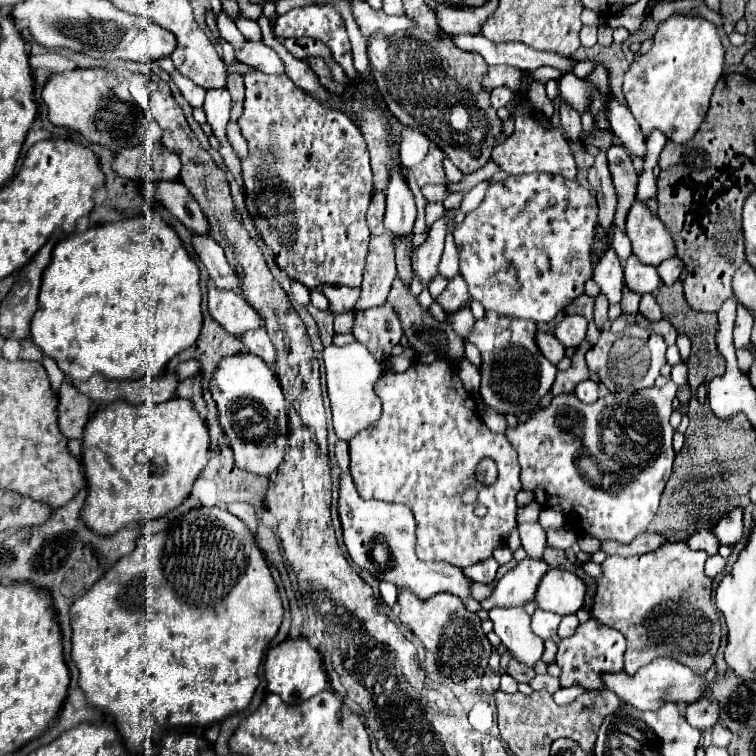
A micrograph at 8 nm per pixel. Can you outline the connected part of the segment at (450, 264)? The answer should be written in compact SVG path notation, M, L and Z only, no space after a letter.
M450 222L450 226L448 226L444 252L442 252L442 260L440 260L440 266L438 266L438 272L444 274L448 280L450 280L450 276L458 274L458 256L456 256L456 246L454 246L454 240L452 240L452 234L450 234L452 228L454 228L454 222Z

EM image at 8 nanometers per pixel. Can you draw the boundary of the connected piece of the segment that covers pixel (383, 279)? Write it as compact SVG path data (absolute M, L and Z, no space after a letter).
M390 234L372 236L366 258L362 294L356 302L356 308L374 308L384 304L394 278L396 278L396 264L392 256Z

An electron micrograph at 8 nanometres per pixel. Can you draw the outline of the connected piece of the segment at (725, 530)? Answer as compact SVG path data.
M732 508L724 518L716 522L712 528L720 544L734 546L742 538L742 508Z

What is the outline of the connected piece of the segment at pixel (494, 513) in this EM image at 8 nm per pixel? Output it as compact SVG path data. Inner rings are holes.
M444 360L432 364L412 362L404 372L386 370L376 382L376 396L382 400L378 422L350 440L350 472L360 496L366 500L404 502L412 508L416 518L416 556L420 560L444 560L466 568L492 556L492 550L508 540L512 528L516 528L516 494L522 488L518 456L508 438L484 426L474 396L462 386L458 370ZM482 458L492 458L498 466L498 478L492 486L476 480L476 466ZM476 504L484 504L488 512L476 516Z

